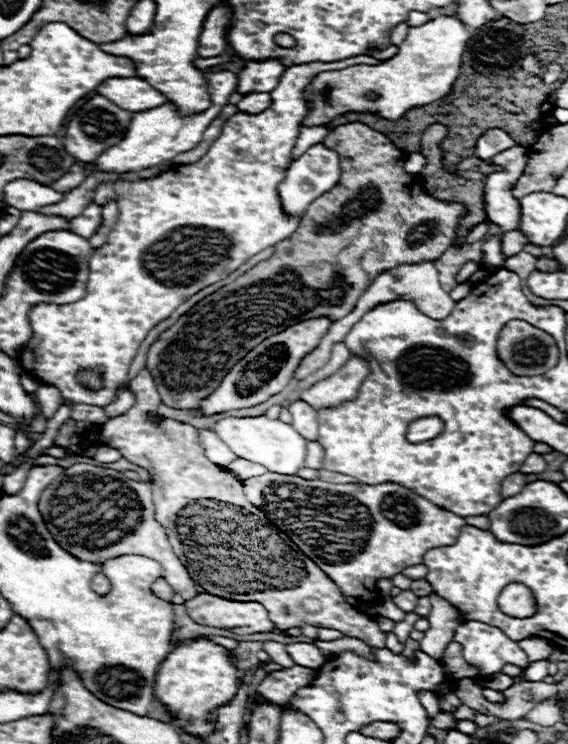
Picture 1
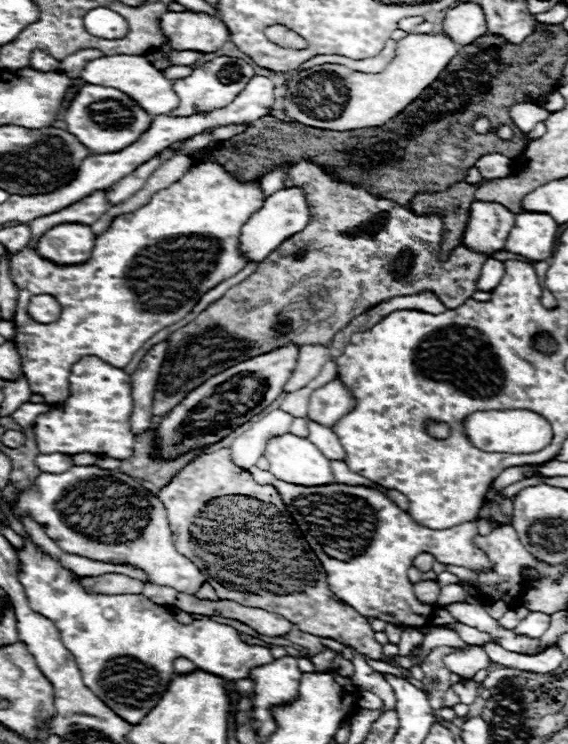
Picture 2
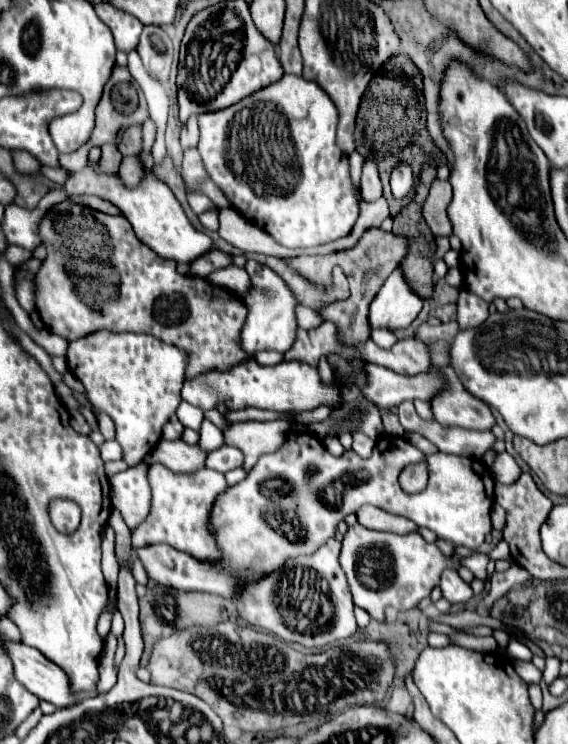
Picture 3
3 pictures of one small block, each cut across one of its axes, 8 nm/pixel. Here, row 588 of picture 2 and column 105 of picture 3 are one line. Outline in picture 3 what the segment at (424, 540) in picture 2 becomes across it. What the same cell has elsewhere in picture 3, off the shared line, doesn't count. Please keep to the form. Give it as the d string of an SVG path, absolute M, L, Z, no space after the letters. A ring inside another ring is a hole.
M94 332L92 336L84 336L80 340L72 340L68 342L68 370L72 370L72 374L84 384L86 388L86 396L90 400L90 404L102 412L106 412L112 420L114 420L114 426L116 426L116 442L122 446L122 458L124 462L128 462L128 466L136 466L142 462L142 458L146 454L150 454L156 444L160 442L160 432L162 432L162 426L170 420L170 416L174 416L178 404L182 402L180 400L180 388L184 384L184 364L186 364L186 356L184 352L180 352L178 348L172 348L170 344L164 344L162 340L156 340L154 336L148 336L148 334L122 334L122 336L116 336L114 332Z

